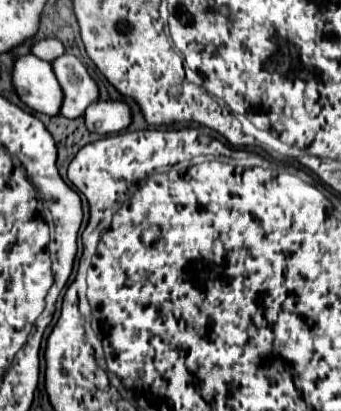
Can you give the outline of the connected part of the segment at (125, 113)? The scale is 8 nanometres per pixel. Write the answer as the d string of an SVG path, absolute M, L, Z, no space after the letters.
M123 100L95 102L91 108L87 108L85 124L91 132L99 136L117 134L131 124L131 108Z

